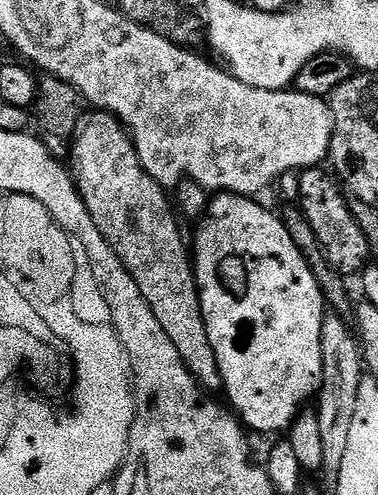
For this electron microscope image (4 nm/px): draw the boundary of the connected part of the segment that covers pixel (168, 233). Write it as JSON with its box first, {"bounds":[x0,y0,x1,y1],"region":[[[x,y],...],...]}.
{"bounds":[70,113,224,392],"region":[[[91,113],[83,115],[70,147],[70,163],[72,162],[70,173],[73,182],[76,183],[77,192],[86,204],[86,212],[90,212],[90,220],[94,220],[98,232],[102,232],[106,244],[110,244],[114,257],[126,268],[130,281],[138,284],[138,292],[144,297],[146,304],[150,304],[152,321],[162,324],[162,332],[166,332],[166,336],[170,336],[170,344],[178,348],[178,356],[182,356],[186,368],[196,379],[197,386],[208,392],[223,391],[224,385],[218,372],[218,362],[214,360],[214,350],[210,348],[210,340],[206,336],[206,324],[202,320],[200,289],[196,286],[194,262],[190,257],[189,247],[186,242],[184,246],[184,238],[180,235],[173,203],[165,187],[157,184],[154,176],[150,176],[146,168],[142,168],[132,138],[124,125],[112,114]]]}

